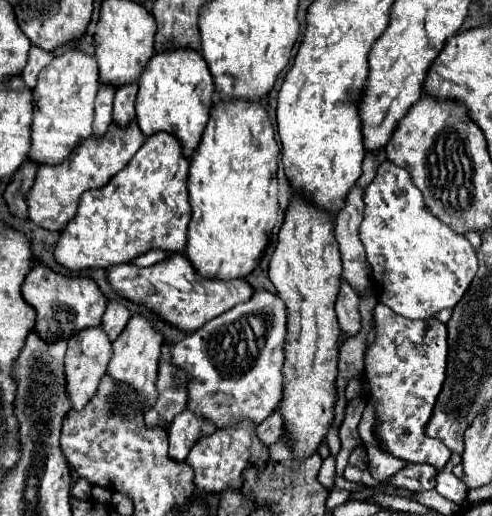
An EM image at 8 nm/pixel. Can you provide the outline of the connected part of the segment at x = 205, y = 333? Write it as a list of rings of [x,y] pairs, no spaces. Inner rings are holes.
[[[257,291],[253,297],[223,315],[207,321],[195,333],[189,333],[183,341],[175,343],[171,349],[171,363],[187,373],[187,409],[193,411],[197,417],[207,419],[217,429],[231,429],[239,427],[243,419],[259,425],[263,423],[279,405],[281,401],[281,383],[283,383],[283,341],[285,341],[285,307],[283,301],[269,293]]]

